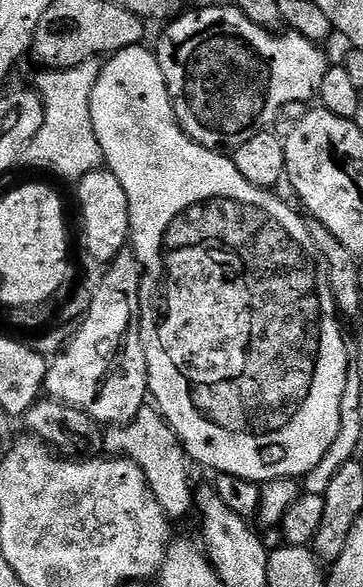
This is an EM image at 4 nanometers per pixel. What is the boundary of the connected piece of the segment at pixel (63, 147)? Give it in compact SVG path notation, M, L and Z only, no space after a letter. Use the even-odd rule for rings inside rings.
M84 61L70 69L45 69L37 77L36 92L41 94L45 105L45 122L39 135L31 139L25 148L24 164L37 169L50 169L70 183L76 183L91 171L102 168L105 152L95 139L95 127L91 123L91 91L101 74L102 62Z

